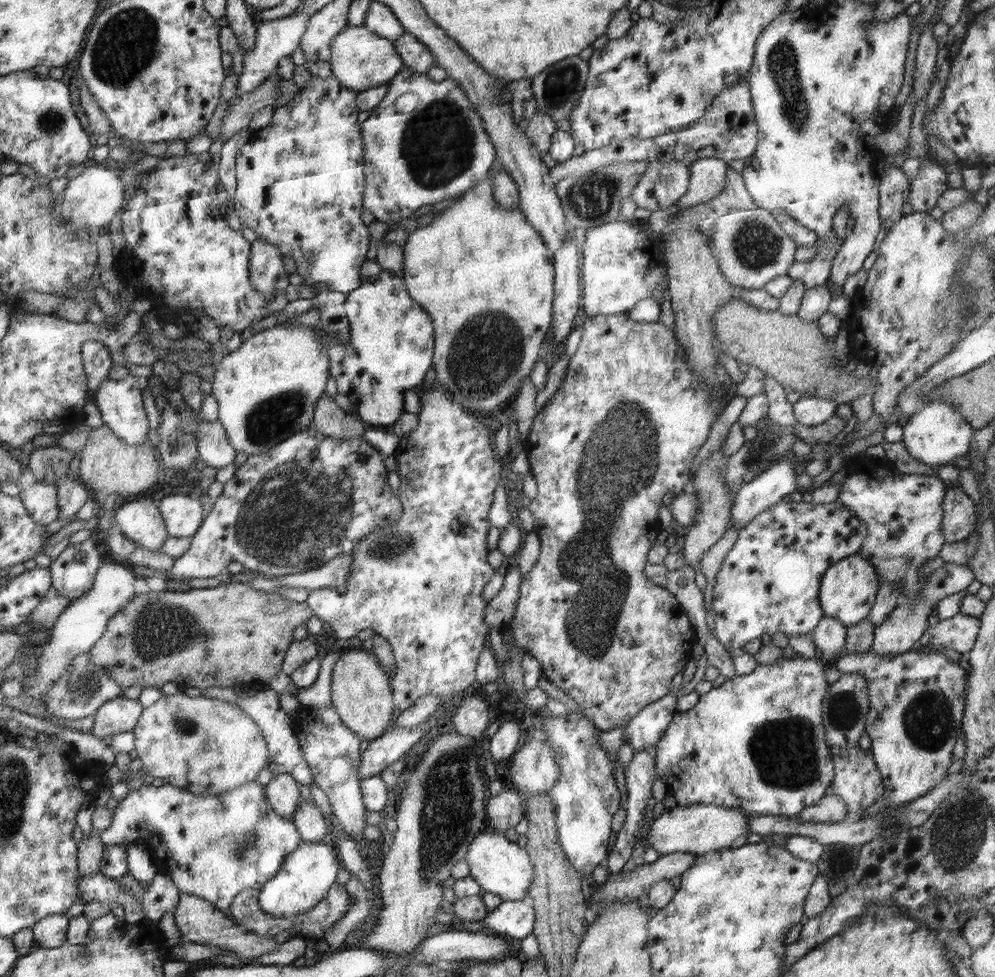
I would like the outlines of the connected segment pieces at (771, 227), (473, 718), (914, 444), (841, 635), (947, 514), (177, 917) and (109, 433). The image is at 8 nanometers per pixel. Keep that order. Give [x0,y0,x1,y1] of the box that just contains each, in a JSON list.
[[712,207,799,290],[451,697,490,739],[901,399,973,472],[812,616,847,658],[943,487,976,542],[173,893,280,957],[78,425,160,496]]

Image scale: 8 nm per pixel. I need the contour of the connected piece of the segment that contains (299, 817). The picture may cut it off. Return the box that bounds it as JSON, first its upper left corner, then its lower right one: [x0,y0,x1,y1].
[292,798,328,842]

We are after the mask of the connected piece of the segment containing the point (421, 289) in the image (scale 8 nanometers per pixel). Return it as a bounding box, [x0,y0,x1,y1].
[403,175,555,411]

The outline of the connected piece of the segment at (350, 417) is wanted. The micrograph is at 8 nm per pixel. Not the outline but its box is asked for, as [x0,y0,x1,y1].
[312,394,368,438]

